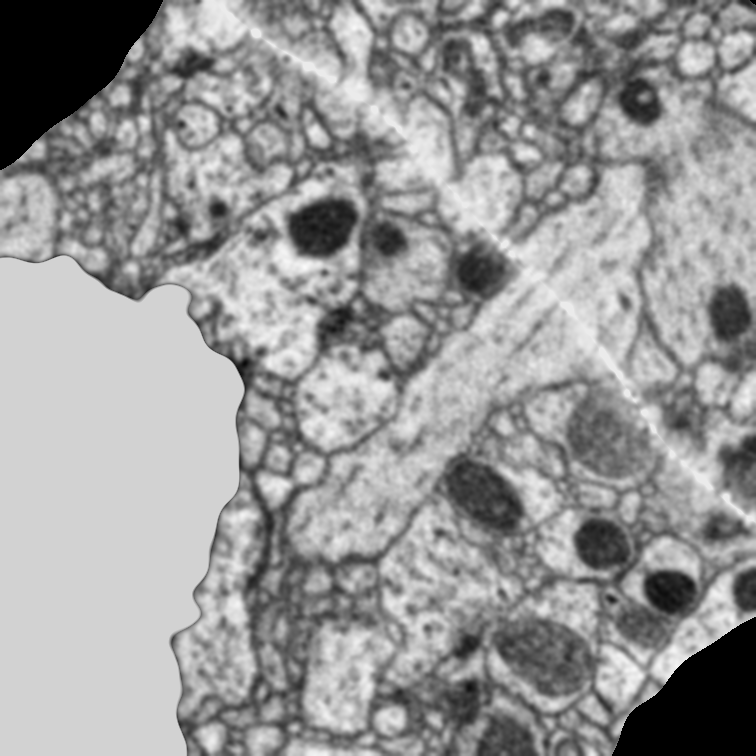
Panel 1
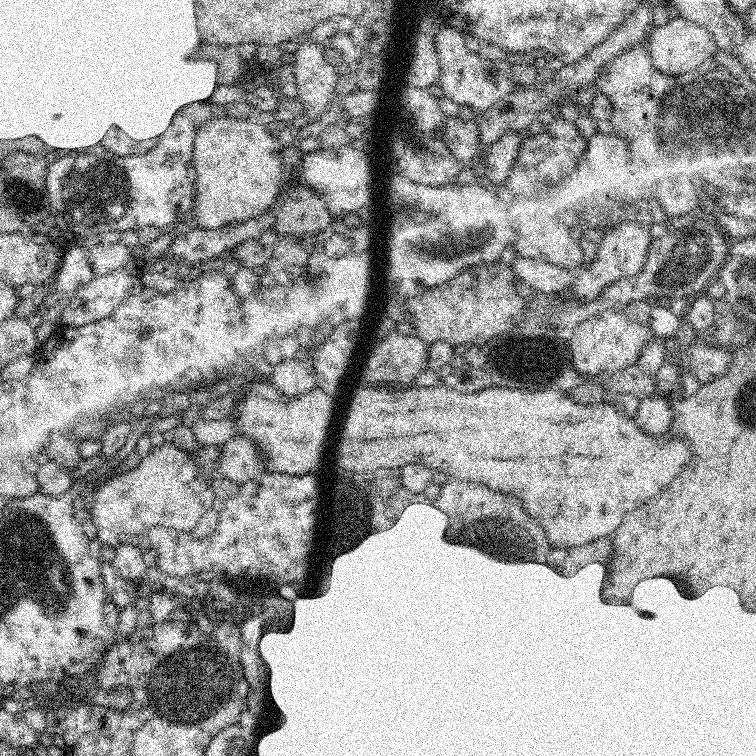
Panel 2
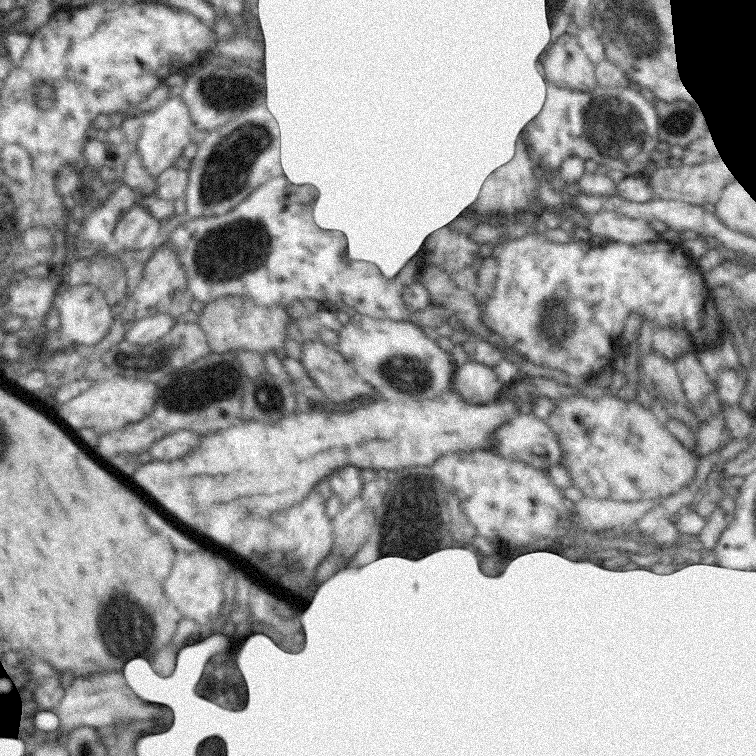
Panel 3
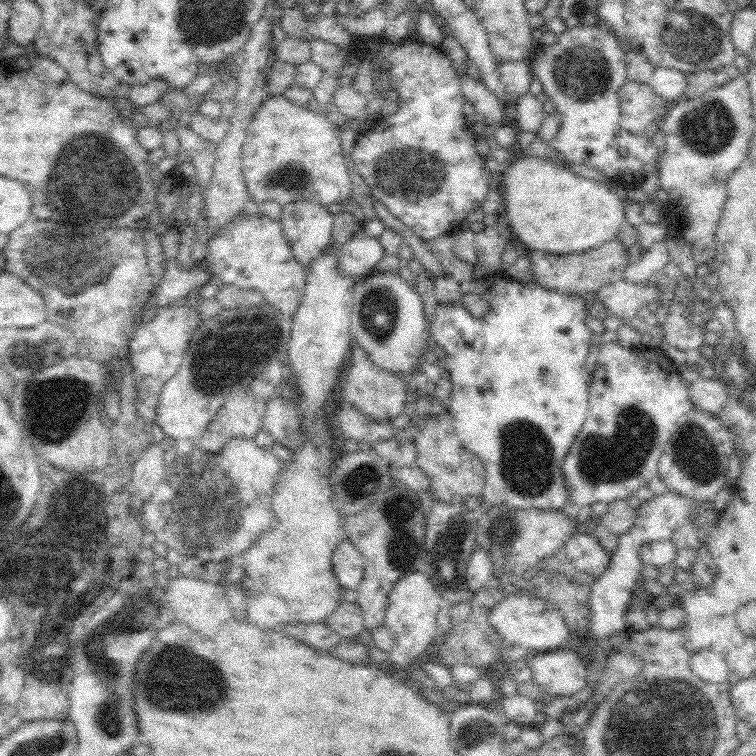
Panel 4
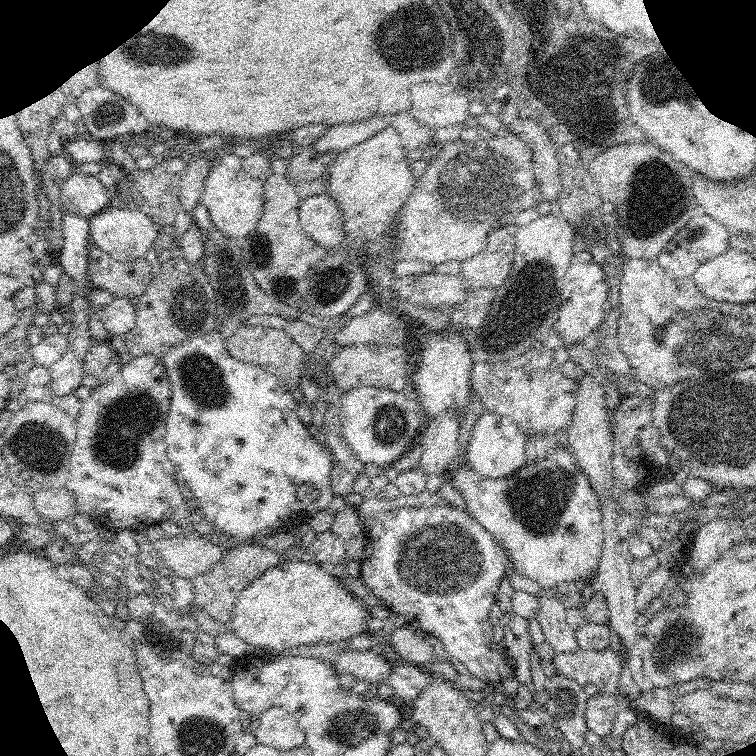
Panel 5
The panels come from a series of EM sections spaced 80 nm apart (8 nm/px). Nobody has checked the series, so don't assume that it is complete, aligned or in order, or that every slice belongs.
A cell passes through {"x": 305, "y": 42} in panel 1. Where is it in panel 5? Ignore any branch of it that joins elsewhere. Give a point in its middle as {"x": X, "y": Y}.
{"x": 117, "y": 315}

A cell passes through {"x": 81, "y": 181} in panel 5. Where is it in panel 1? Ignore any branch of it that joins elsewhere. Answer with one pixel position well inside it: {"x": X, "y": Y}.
{"x": 410, "y": 34}

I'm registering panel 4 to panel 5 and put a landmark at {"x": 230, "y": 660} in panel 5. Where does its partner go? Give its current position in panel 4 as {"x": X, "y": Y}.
{"x": 637, "y": 190}

